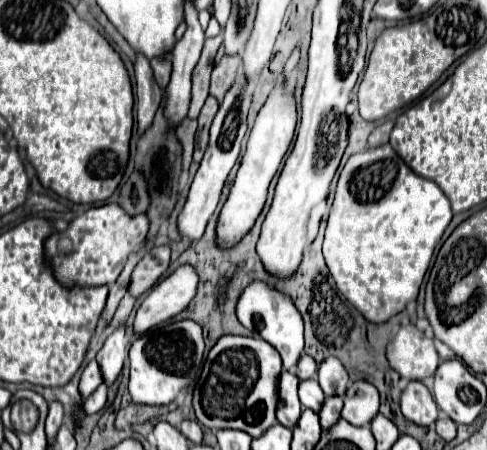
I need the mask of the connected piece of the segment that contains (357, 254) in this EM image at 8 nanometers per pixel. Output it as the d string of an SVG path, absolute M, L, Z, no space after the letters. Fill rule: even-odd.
M389 144L347 160L329 214L323 256L339 292L373 324L383 324L417 298L433 250L453 218L441 188L417 176Z

